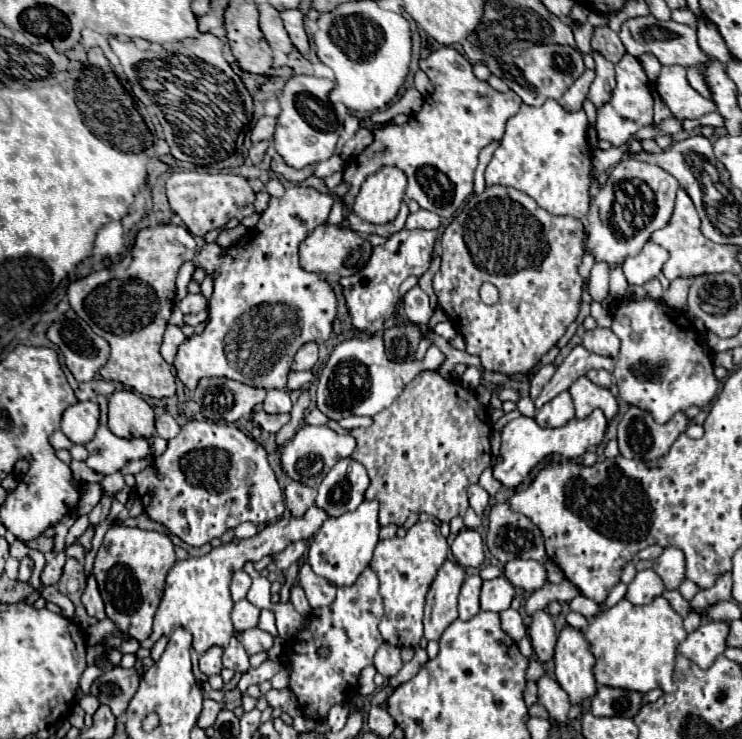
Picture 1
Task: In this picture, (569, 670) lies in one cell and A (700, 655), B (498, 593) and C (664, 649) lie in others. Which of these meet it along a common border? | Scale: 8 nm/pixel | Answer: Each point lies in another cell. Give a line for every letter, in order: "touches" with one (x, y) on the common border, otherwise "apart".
A: apart
B: apart
C: touches (593, 656)

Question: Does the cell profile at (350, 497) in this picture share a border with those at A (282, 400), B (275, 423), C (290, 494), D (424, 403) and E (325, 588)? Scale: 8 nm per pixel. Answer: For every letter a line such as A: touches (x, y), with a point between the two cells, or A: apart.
A: apart
B: apart
C: touches (315, 496)
D: touches (367, 474)
E: apart

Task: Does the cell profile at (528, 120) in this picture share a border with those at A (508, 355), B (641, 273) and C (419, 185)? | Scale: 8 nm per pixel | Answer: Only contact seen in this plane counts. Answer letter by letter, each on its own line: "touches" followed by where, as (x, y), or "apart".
A: touches (536, 202)
B: apart
C: touches (507, 121)

